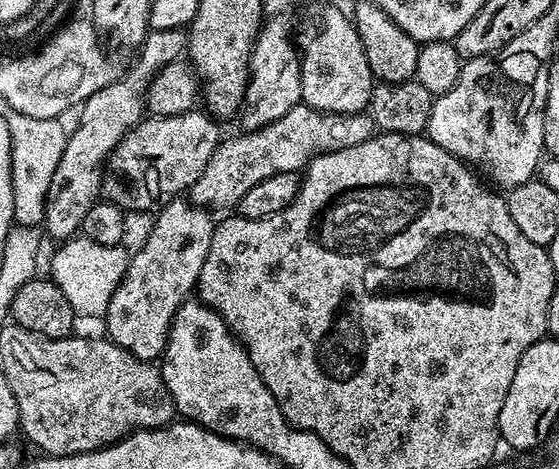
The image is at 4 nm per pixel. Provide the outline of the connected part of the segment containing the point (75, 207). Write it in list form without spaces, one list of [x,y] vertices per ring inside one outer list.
[[[153,30],[138,47],[140,55],[136,58],[136,74],[140,82],[119,80],[112,86],[95,92],[79,107],[80,119],[76,122],[76,131],[67,135],[65,151],[54,171],[50,182],[48,197],[45,200],[43,229],[55,240],[67,240],[79,231],[86,212],[98,201],[104,185],[104,172],[108,157],[116,150],[116,146],[145,117],[146,86],[159,75],[160,70],[171,62],[177,61],[185,53],[188,36],[184,30]]]

